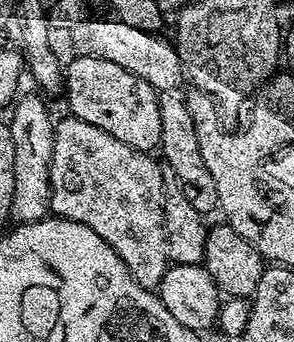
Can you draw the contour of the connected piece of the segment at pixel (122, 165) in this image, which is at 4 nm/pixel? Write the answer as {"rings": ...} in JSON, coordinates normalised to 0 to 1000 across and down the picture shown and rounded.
{"rings":[[[201,345],[184,374],[173,620],[201,640],[272,646],[320,681],[340,681],[480,839],[548,839],[558,798],[582,778],[558,670],[554,480],[524,468],[520,450],[395,412],[381,389],[354,389],[354,377],[299,365],[299,354],[221,345]]]}

